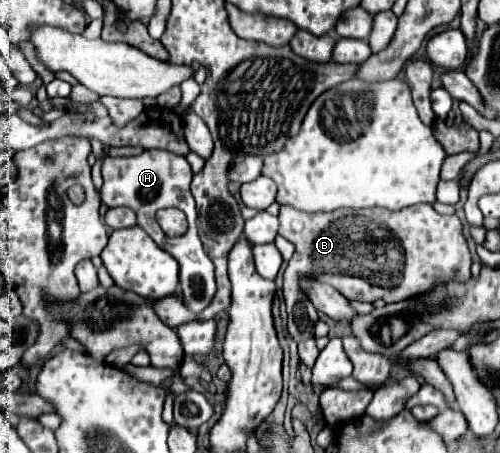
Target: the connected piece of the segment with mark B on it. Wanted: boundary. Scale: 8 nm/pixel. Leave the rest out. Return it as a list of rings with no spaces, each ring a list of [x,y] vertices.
[[[288,205],[280,207],[280,229],[278,233],[294,243],[296,251],[284,271],[284,303],[288,309],[288,333],[290,337],[300,343],[314,337],[314,323],[316,323],[316,309],[314,305],[298,291],[298,277],[310,275],[322,283],[336,287],[344,297],[356,301],[376,301],[384,299],[386,303],[404,301],[416,295],[424,295],[436,289],[444,281],[466,281],[470,275],[470,251],[468,243],[462,235],[462,221],[452,215],[440,215],[432,209],[432,205],[412,205],[400,211],[388,211],[380,207],[370,209],[338,209],[332,213],[302,213]]]

